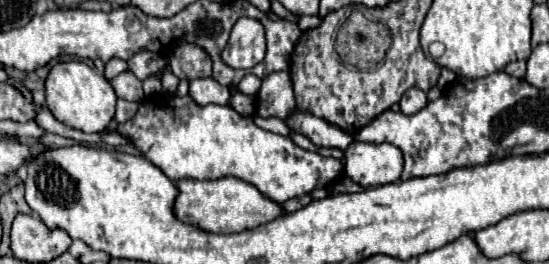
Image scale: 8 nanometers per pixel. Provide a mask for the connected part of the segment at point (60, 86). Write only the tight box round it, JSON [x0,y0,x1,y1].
[44,60,116,134]

